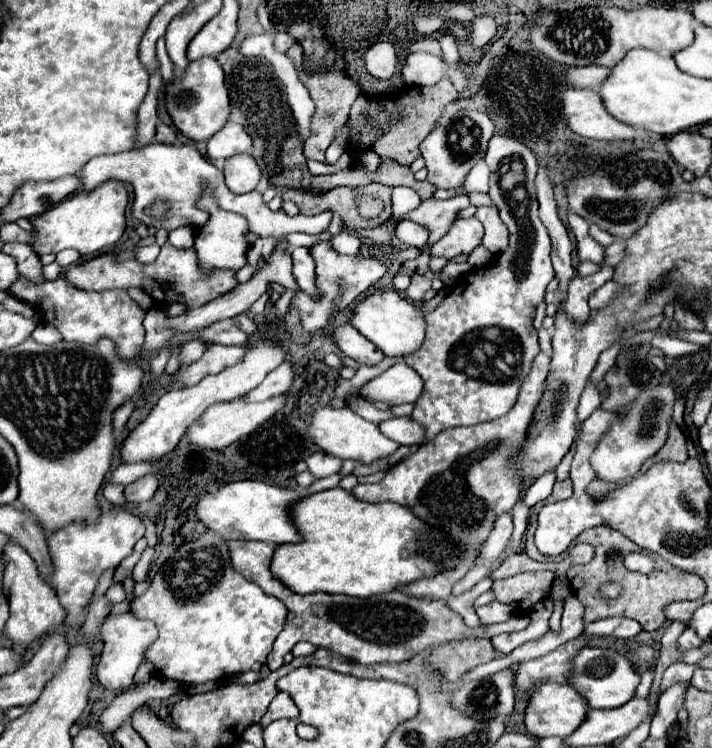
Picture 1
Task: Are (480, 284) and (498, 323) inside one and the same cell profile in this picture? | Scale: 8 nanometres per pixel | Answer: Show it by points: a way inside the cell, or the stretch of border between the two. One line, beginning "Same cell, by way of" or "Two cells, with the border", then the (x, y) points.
Same cell, by way of (485, 307)

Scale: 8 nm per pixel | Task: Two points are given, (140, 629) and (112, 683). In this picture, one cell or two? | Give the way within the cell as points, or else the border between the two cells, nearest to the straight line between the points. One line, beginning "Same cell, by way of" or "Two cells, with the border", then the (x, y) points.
Same cell, by way of (123, 655)

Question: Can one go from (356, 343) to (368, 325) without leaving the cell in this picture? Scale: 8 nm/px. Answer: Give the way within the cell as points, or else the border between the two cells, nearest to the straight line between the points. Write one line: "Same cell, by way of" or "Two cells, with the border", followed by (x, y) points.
Two cells, with the border (350, 322), (350, 324), (354, 325), (354, 328), (358, 329), (360, 334), (363, 334), (370, 342), (373, 342), (376, 348), (379, 348), (383, 353)

